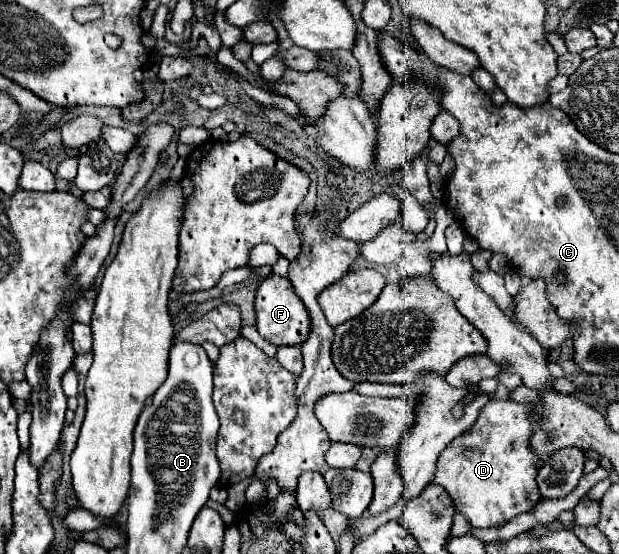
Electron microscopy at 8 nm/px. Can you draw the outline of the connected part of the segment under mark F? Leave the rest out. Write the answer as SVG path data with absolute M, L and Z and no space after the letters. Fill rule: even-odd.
M272 274L266 280L262 280L256 290L254 310L256 310L256 328L268 342L276 346L298 346L302 344L302 340L306 340L310 318L306 314L304 304L292 292L292 284L288 278L280 278Z

